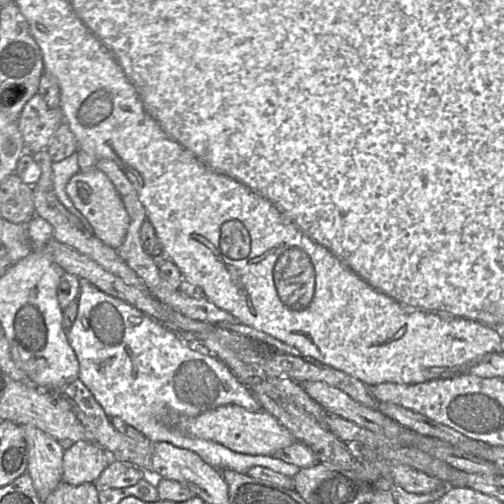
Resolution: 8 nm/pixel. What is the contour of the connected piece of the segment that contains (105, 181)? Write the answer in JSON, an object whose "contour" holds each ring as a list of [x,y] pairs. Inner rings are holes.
{"contour":[[[97,168],[79,171],[68,181],[66,193],[77,210],[91,224],[93,234],[105,245],[117,250],[125,239],[130,217],[117,189],[108,176]]]}

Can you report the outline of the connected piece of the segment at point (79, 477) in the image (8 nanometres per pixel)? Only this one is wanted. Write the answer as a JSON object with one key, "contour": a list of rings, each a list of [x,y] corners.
{"contour":[[[89,441],[74,443],[63,455],[64,482],[70,485],[95,483],[111,462],[110,455]]]}

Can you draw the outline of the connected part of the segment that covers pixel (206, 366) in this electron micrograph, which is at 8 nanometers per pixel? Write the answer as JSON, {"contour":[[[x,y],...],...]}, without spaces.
{"contour":[[[81,280],[78,295],[77,317],[67,331],[69,344],[79,361],[78,379],[89,389],[109,418],[119,418],[142,433],[153,443],[166,442],[196,453],[205,463],[220,471],[233,470],[247,474],[249,469],[260,466],[293,478],[300,468],[271,456],[247,455],[234,452],[216,442],[193,439],[163,424],[163,416],[175,412],[196,417],[225,405],[235,405],[249,412],[262,407],[250,390],[215,357],[194,350],[183,338],[166,326],[142,313],[134,306],[105,294],[87,281]]]}

